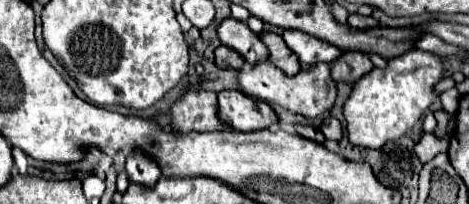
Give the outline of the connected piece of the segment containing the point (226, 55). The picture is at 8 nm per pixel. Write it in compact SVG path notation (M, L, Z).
M220 45L214 53L216 53L214 63L220 69L242 69L242 65L244 65L244 59L240 55L236 55L234 49L228 49L226 45Z

